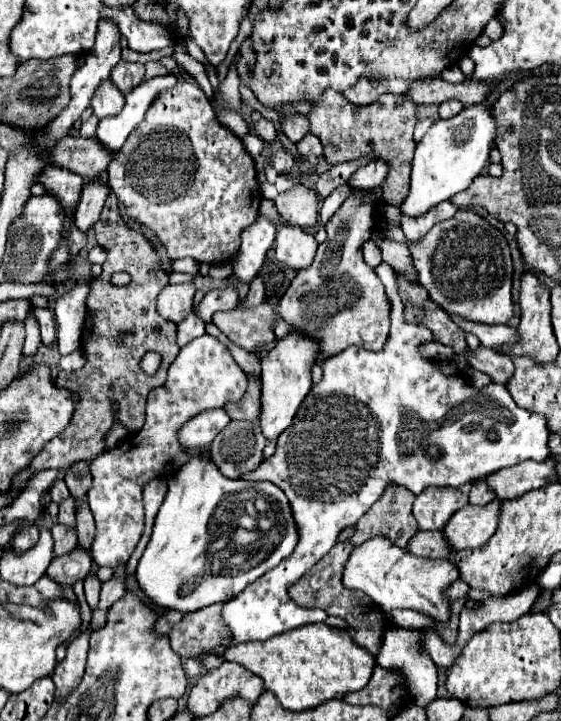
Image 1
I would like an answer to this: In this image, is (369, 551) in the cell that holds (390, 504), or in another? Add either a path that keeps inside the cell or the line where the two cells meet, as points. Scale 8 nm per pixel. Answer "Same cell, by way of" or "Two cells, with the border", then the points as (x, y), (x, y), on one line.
Two cells, with the border (354, 545), (360, 545), (371, 537), (384, 535), (384, 538), (391, 539), (396, 546), (406, 548)

